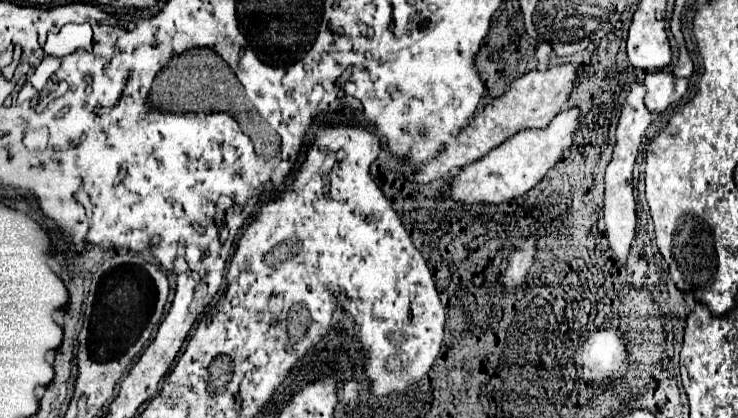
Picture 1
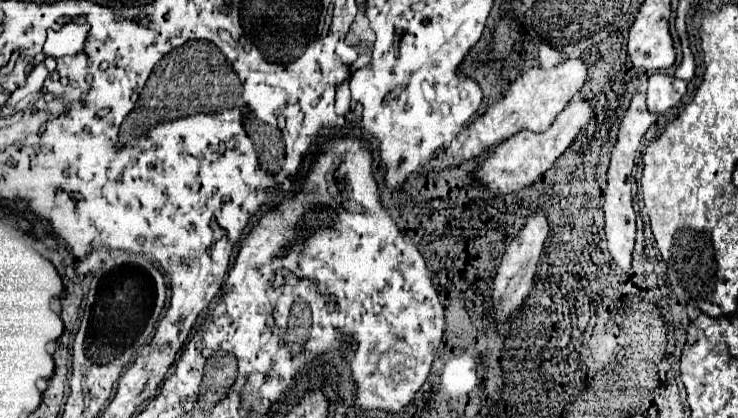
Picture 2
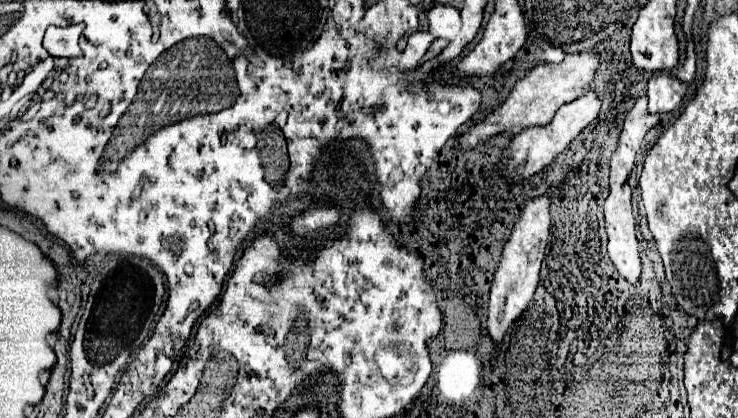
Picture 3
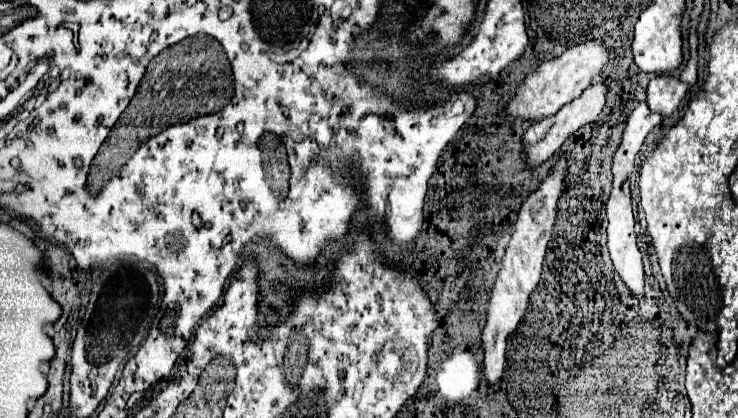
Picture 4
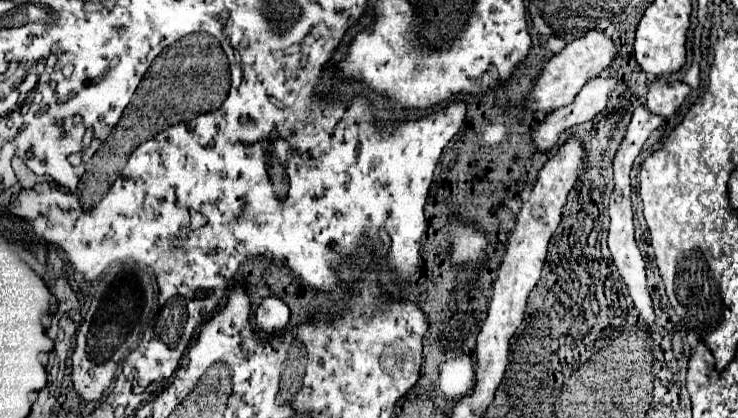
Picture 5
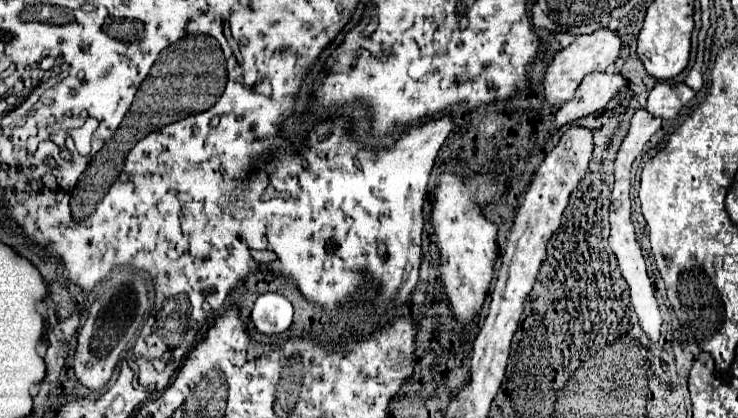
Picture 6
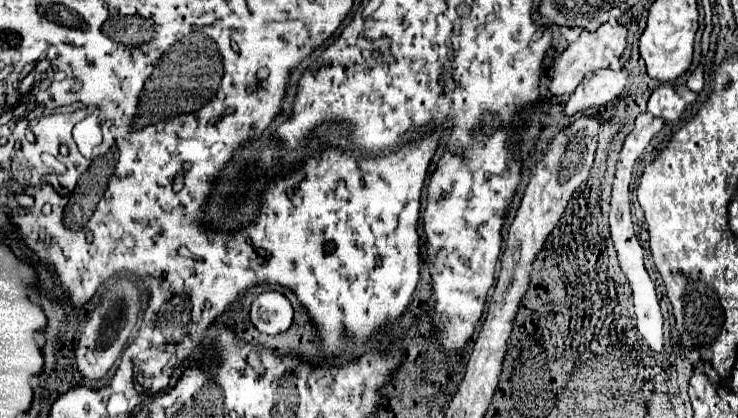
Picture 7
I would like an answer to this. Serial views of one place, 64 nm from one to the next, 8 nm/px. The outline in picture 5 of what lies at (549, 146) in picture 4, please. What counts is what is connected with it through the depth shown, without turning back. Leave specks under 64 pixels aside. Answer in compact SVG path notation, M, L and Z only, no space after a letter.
M610 76L592 78L592 80L588 80L588 84L584 84L582 92L576 94L572 104L558 108L556 112L550 112L546 116L546 120L538 128L534 128L534 132L532 132L534 144L538 146L538 150L548 152L556 144L558 136L564 130L568 130L576 124L588 122L598 112L602 112L606 108L608 96L616 88L616 84L618 84L618 80L610 78Z

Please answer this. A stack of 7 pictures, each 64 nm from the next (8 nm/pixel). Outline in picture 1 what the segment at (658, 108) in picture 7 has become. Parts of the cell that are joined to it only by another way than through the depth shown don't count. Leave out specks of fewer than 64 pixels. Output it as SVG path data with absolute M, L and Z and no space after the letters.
M652 72L644 78L646 84L646 106L650 112L664 112L670 104L678 102L686 90L688 82L674 76L672 72Z

